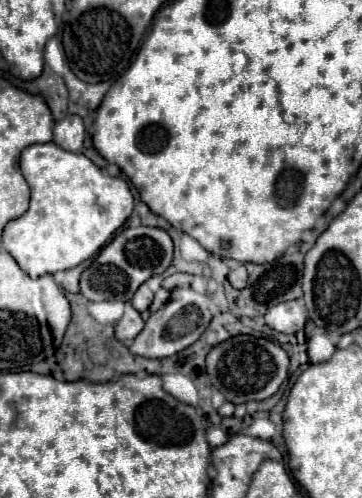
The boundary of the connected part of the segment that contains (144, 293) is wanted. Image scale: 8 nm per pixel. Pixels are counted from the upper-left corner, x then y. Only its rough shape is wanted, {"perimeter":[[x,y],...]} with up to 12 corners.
{"perimeter":[[147,284],[139,286],[131,304],[143,312],[151,306],[153,292]]}

